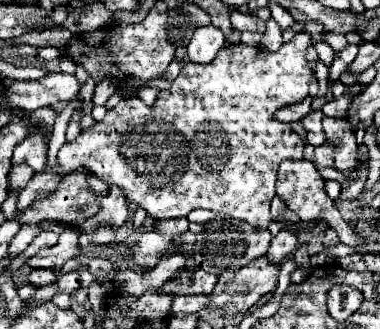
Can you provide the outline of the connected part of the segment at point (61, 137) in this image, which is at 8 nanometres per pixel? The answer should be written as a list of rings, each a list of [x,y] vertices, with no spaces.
[[[71,101],[67,104],[66,108],[58,114],[58,117],[56,117],[52,136],[48,145],[48,161],[45,165],[46,169],[51,168],[56,164],[58,151],[66,142],[66,129],[69,124],[69,119],[74,112],[75,105],[78,103],[78,101]]]

